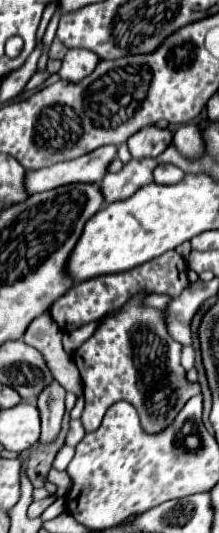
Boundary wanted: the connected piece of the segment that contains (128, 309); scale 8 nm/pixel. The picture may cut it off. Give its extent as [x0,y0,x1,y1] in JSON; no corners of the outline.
[73,295,199,433]

